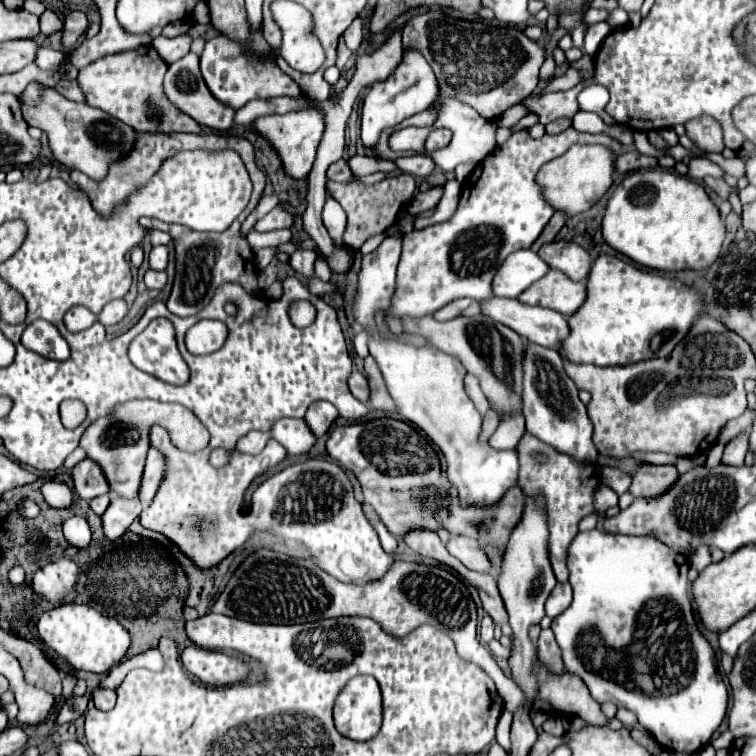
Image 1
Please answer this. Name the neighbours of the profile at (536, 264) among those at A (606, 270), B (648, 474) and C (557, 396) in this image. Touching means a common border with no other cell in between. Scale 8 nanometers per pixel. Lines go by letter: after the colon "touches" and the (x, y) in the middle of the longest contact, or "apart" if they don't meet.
A: apart
B: apart
C: apart

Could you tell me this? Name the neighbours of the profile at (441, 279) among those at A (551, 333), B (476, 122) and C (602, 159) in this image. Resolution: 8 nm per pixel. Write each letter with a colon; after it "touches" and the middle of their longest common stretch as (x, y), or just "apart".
A: touches (485, 298)
B: touches (486, 155)
C: touches (560, 156)

